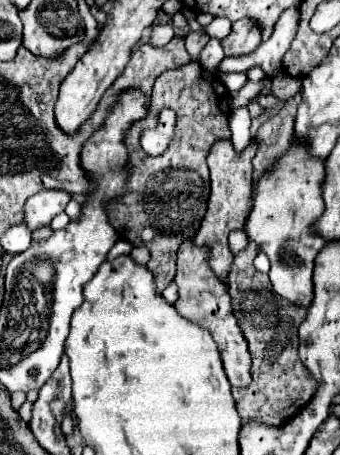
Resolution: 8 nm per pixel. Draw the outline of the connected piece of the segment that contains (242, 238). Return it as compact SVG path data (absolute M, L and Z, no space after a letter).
M243 230L232 231L228 236L228 244L231 252L236 255L248 246L248 238Z

